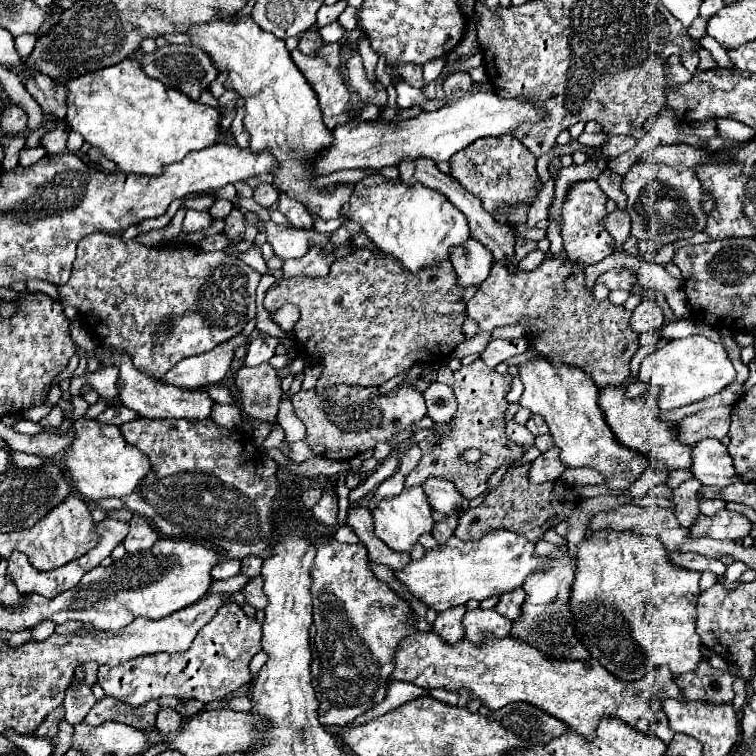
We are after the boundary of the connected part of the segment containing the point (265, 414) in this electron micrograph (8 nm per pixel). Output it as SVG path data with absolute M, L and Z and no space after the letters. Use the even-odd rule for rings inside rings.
M269 363L241 367L235 373L235 387L243 413L257 421L277 427L277 409L281 401L281 381Z

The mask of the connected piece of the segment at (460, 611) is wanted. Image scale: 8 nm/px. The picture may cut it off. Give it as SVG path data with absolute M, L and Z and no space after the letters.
M453 607L439 613L433 623L433 633L439 635L447 645L455 645L465 635L463 625L461 625L463 615L465 615L465 607Z

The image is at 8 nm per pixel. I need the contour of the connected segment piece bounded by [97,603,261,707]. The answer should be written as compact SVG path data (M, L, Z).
M227 603L227 607L221 607L215 619L197 633L193 645L187 651L145 655L117 667L101 665L97 677L107 697L115 697L131 707L139 707L167 695L209 703L213 699L227 697L231 691L251 681L249 661L259 649L261 625L257 619L245 617L243 609L237 603Z

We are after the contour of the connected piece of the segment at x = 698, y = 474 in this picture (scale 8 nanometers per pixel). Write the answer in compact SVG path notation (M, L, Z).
M707 437L695 443L691 447L691 459L693 459L691 471L695 479L701 481L701 485L719 487L719 489L727 487L729 477L735 473L733 459L727 447L715 437Z

